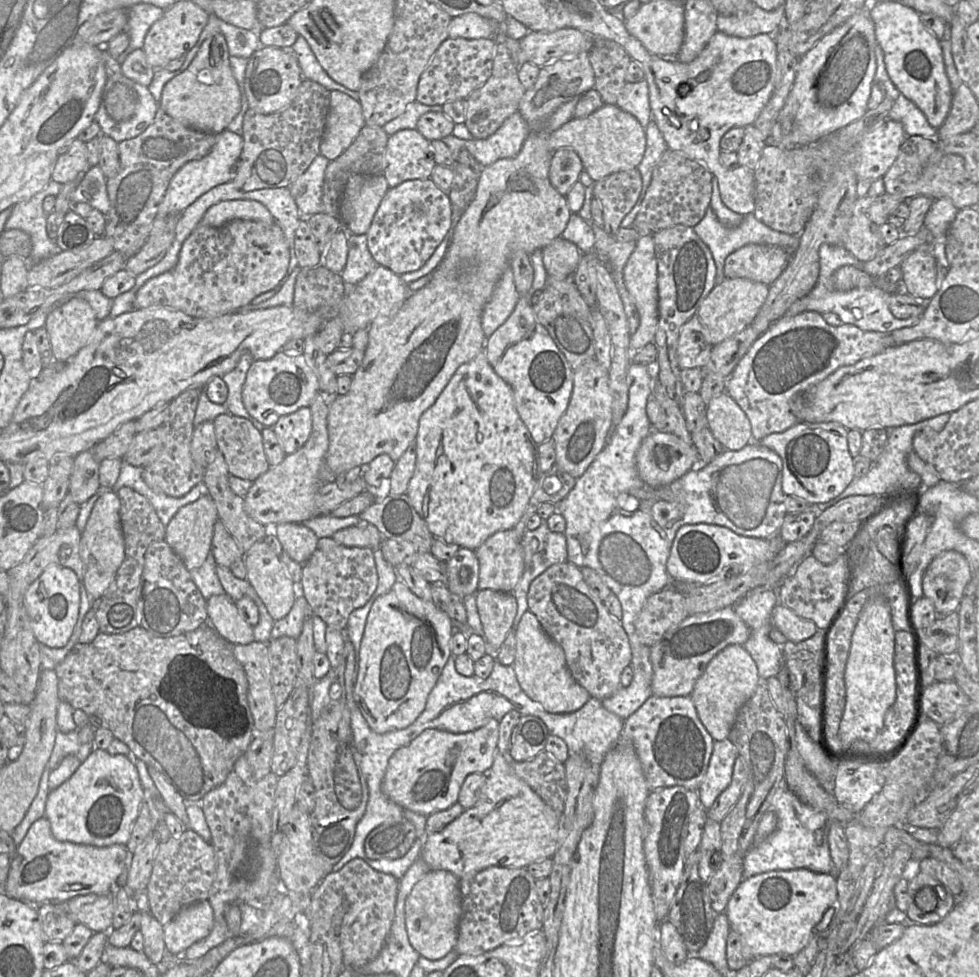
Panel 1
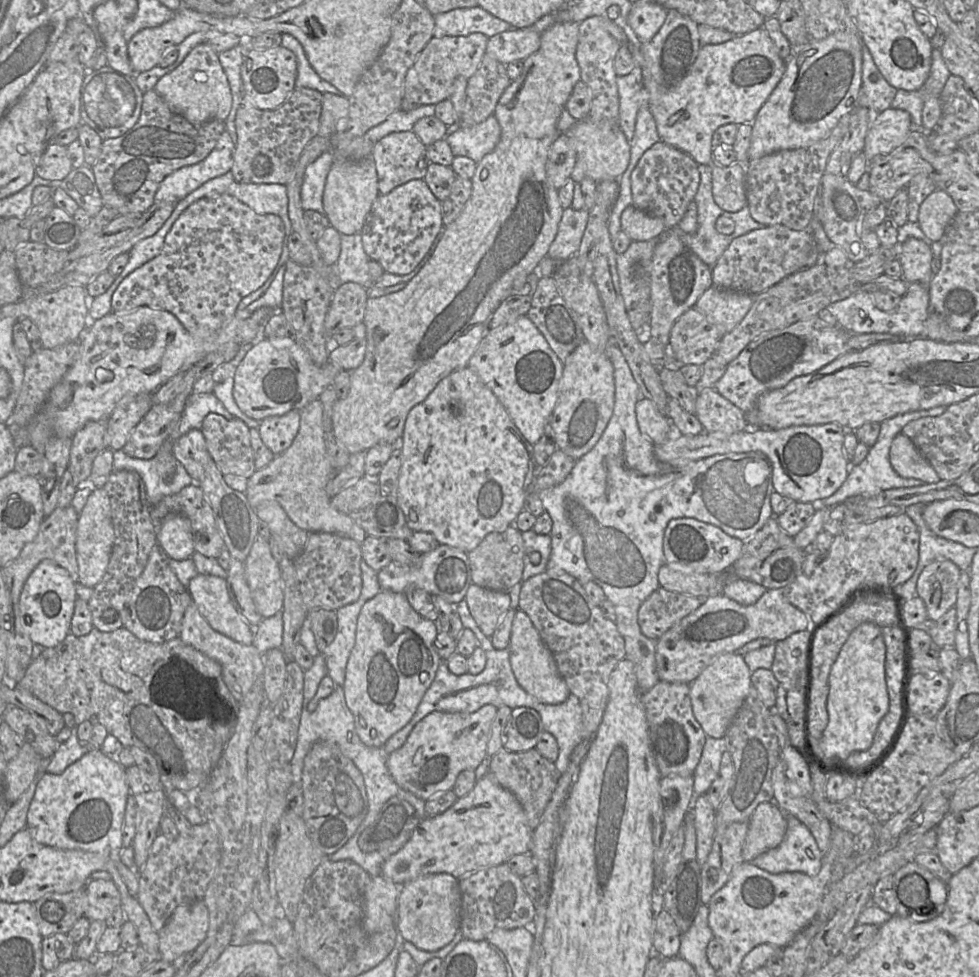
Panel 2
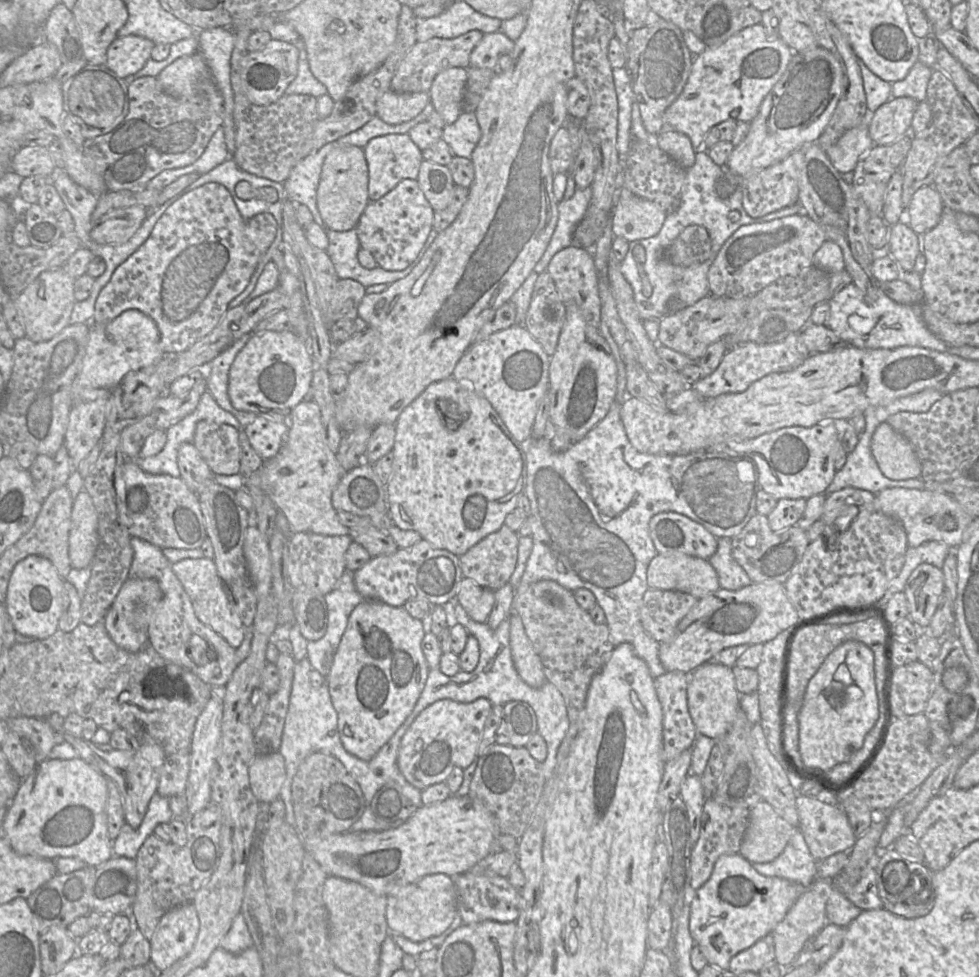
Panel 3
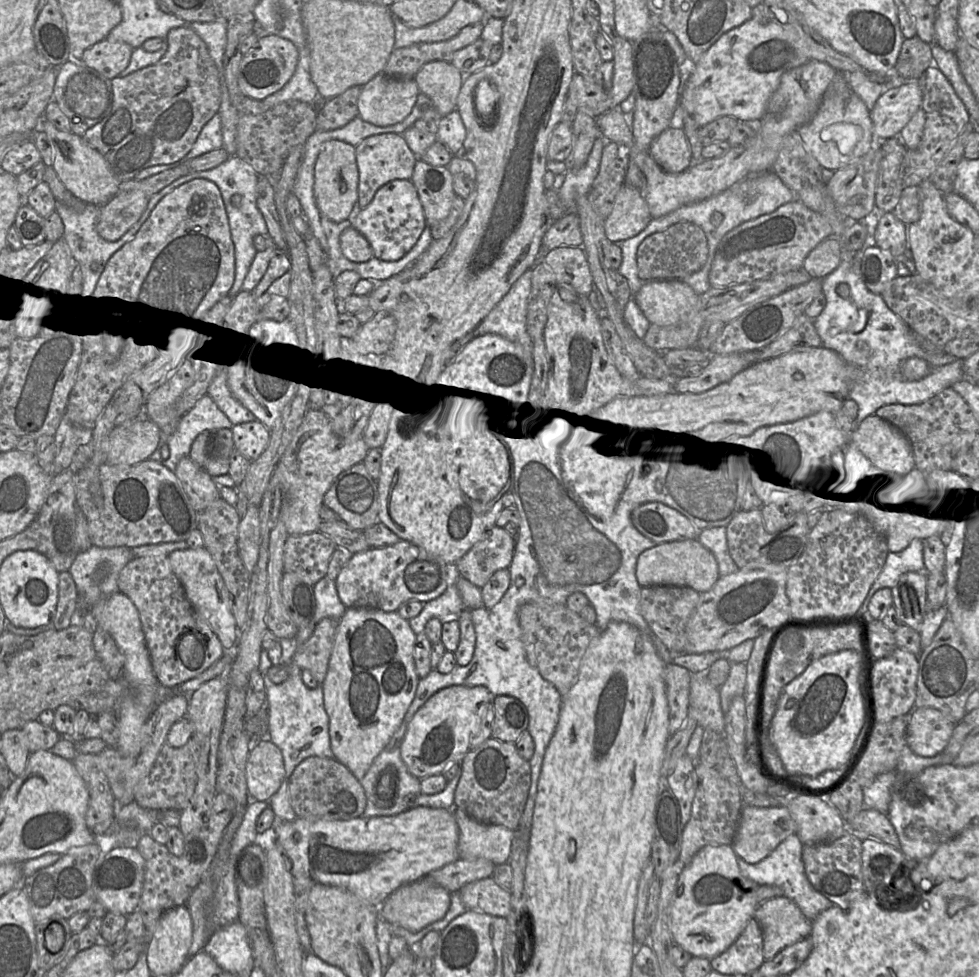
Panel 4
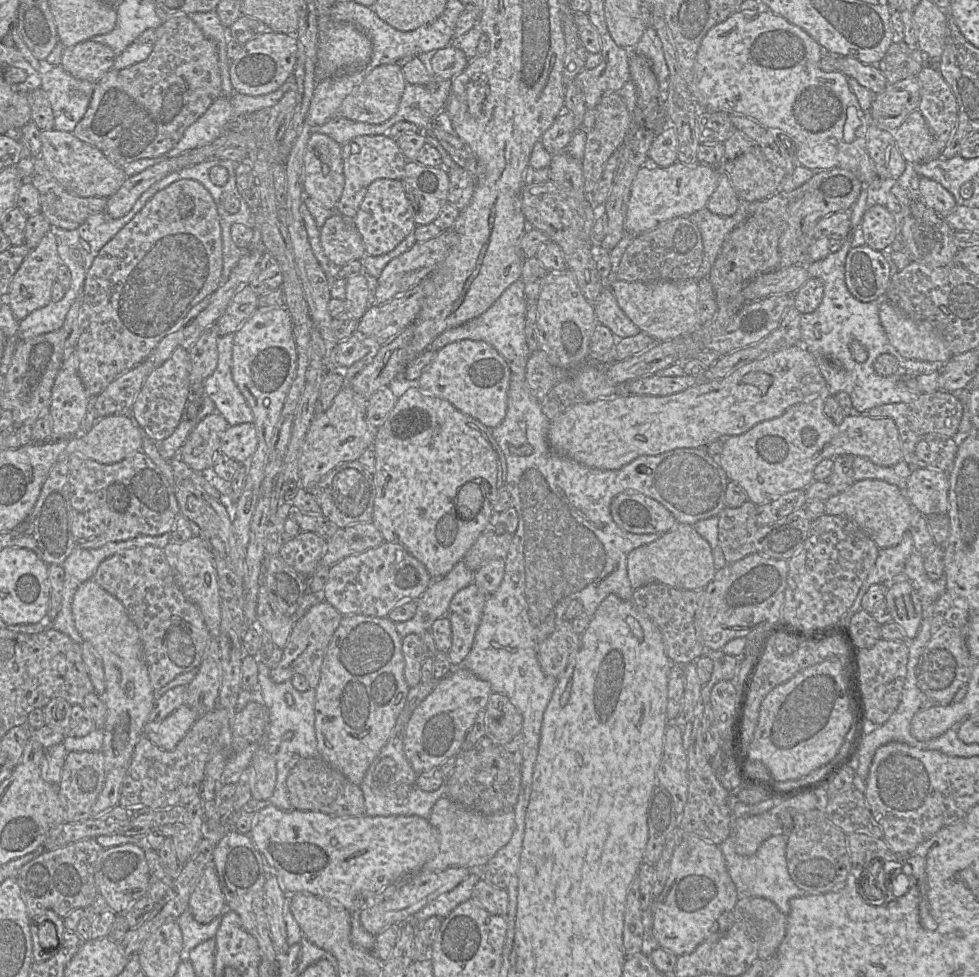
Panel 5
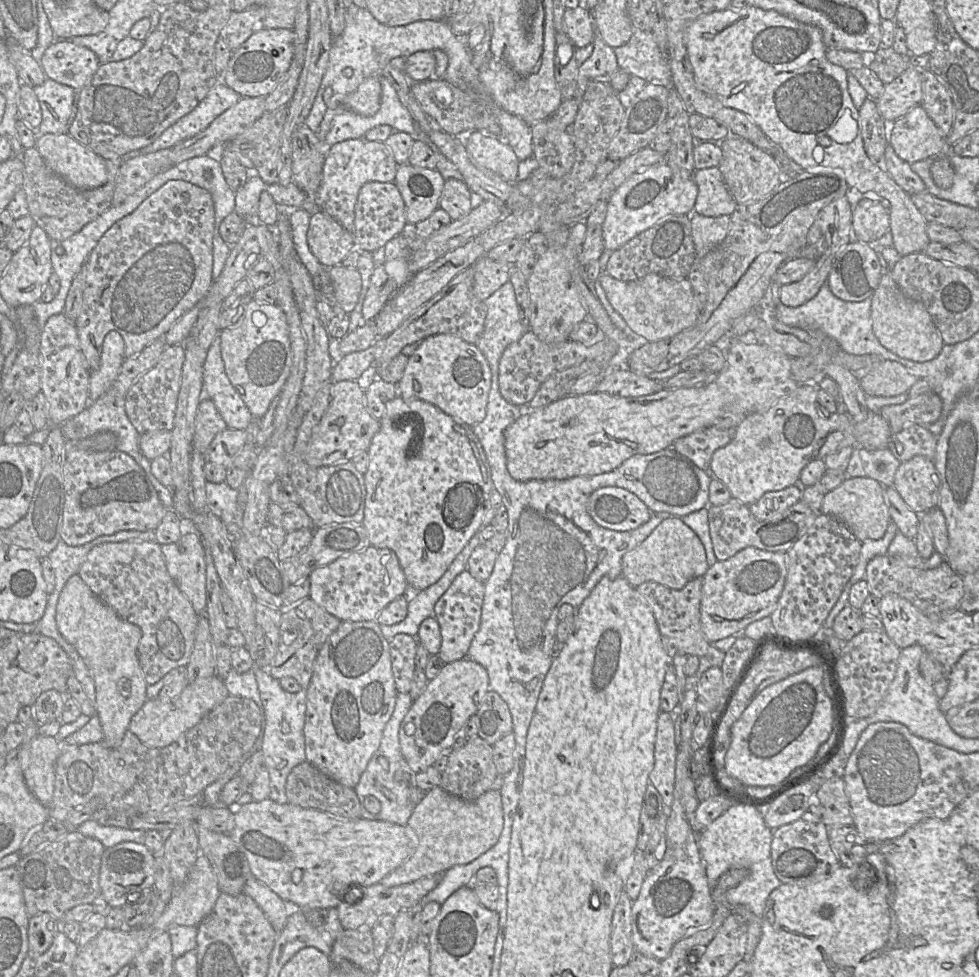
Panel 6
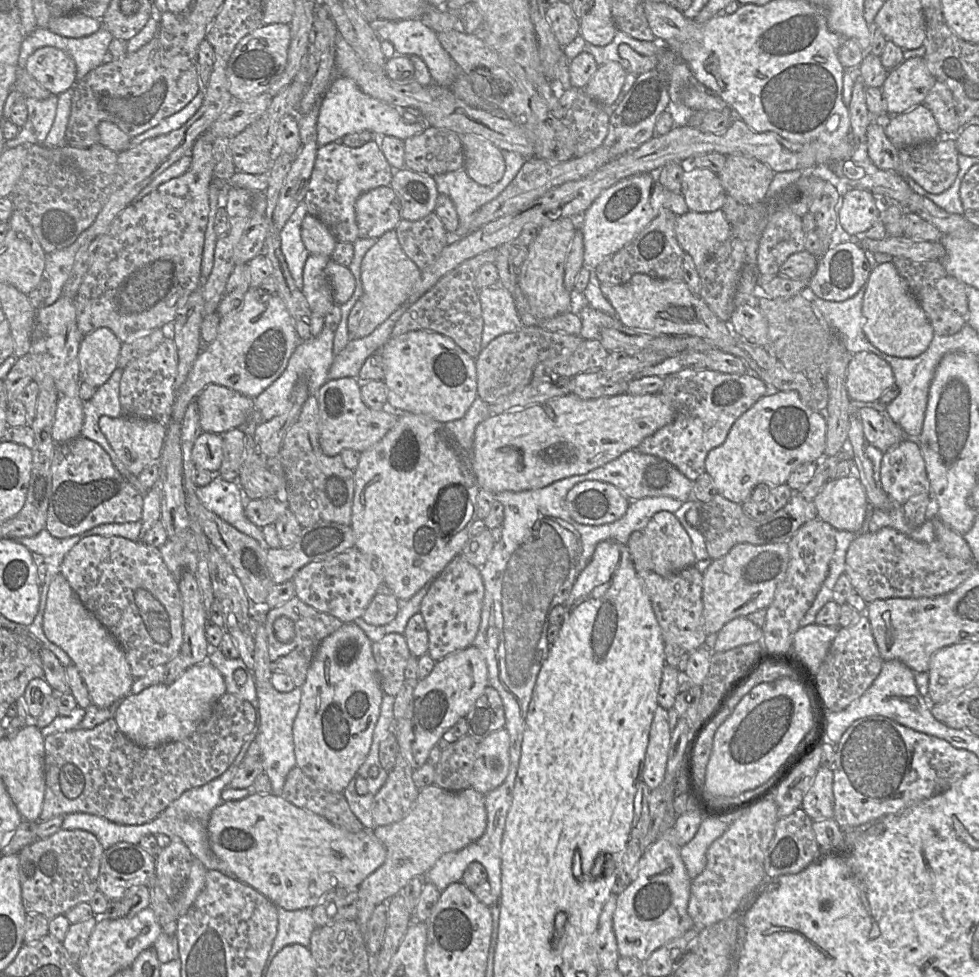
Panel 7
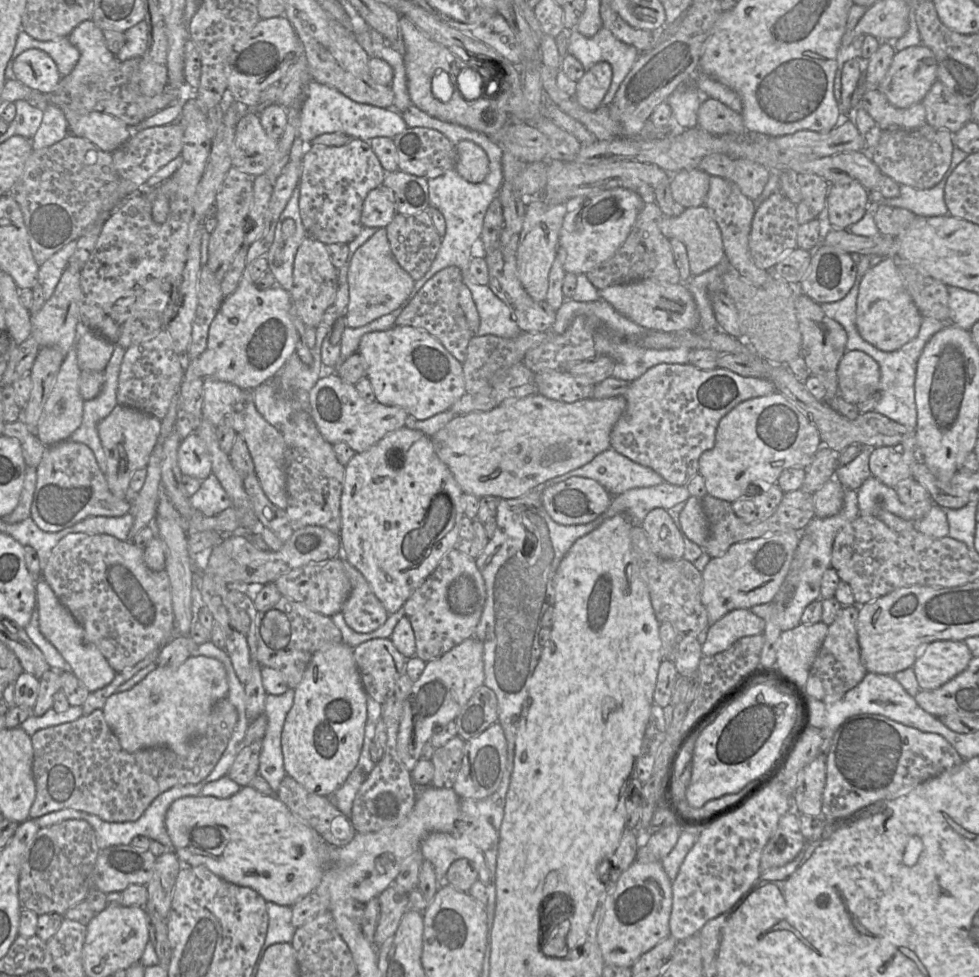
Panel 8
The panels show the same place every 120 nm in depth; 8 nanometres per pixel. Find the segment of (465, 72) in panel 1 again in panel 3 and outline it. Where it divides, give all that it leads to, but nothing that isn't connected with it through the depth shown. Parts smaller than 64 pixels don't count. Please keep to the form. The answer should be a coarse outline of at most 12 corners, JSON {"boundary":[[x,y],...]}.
{"boundary":[[483,37],[417,42],[391,81],[396,93],[428,93],[437,74],[470,67]]}

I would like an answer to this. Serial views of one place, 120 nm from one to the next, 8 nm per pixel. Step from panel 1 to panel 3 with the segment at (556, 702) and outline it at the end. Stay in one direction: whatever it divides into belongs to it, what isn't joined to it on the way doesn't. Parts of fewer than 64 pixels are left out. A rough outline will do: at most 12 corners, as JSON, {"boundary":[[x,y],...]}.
{"boundary":[[509,617],[509,642],[520,678],[538,688],[547,681],[521,617]]}

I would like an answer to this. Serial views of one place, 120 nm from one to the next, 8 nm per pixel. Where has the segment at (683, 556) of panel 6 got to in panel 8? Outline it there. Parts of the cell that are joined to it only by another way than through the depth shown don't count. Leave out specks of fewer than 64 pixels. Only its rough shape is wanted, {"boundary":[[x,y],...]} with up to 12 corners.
{"boundary":[[663,508],[641,523],[652,551],[682,559],[684,541]]}

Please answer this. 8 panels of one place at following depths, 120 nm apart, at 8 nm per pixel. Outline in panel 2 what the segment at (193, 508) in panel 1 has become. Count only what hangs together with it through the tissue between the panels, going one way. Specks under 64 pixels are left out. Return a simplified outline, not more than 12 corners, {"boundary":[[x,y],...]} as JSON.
{"boundary":[[168,514],[157,543],[169,558],[191,558],[188,517]]}

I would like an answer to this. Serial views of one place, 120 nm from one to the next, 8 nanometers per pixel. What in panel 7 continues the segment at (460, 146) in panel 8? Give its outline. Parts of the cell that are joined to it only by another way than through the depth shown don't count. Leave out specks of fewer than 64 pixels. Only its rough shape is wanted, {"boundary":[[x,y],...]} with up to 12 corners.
{"boundary":[[458,134],[464,170],[480,185],[501,180],[501,149],[474,134]]}

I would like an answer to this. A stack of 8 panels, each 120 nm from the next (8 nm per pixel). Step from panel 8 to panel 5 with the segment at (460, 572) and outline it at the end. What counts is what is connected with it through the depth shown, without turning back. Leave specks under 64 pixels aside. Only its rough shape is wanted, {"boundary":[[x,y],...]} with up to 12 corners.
{"boundary":[[475,584],[459,590],[446,614],[460,665],[469,654],[487,595]]}

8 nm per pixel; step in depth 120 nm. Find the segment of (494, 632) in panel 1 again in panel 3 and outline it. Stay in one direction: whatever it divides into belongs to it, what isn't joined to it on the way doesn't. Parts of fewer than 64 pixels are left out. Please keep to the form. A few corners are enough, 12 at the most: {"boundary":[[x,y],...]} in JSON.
{"boundary":[[463,577],[456,599],[474,621],[487,622],[494,590]]}

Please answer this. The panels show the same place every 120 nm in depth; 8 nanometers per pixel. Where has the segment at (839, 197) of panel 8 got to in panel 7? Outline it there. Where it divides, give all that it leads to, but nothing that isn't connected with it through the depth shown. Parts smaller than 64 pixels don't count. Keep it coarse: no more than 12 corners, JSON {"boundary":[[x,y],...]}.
{"boundary":[[849,188],[838,222],[859,239],[881,213],[874,195]]}

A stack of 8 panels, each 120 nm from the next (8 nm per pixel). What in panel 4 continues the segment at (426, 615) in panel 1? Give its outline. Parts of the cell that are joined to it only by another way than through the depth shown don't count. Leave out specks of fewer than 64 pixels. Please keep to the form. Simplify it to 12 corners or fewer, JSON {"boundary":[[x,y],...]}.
{"boundary":[[348,608],[322,683],[334,758],[360,780],[419,676],[397,611]]}

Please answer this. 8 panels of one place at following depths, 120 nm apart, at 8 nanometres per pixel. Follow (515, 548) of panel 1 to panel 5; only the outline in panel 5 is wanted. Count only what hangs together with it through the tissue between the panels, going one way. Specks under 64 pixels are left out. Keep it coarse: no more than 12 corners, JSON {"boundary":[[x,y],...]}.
{"boundary":[[488,528],[462,560],[474,573],[493,559],[504,560],[511,533]]}

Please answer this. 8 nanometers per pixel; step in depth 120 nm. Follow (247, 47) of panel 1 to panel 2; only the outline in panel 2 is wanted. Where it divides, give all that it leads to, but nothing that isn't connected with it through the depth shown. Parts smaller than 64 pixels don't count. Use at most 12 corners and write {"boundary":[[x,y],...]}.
{"boundary":[[215,30],[193,33],[177,45],[174,69],[194,47],[209,44],[217,53],[248,38]]}

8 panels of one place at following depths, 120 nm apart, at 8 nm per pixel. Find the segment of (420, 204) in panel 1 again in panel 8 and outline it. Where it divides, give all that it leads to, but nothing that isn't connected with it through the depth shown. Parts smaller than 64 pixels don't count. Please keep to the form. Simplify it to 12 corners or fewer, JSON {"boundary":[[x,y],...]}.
{"boundary":[[382,184],[365,197],[363,227],[386,228],[396,213]]}

